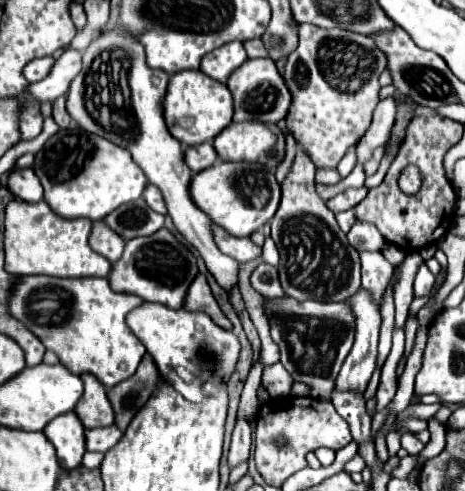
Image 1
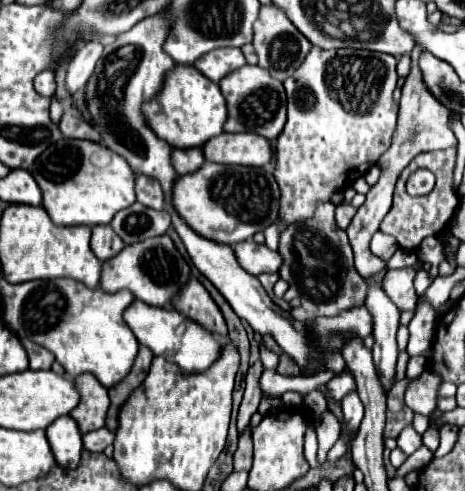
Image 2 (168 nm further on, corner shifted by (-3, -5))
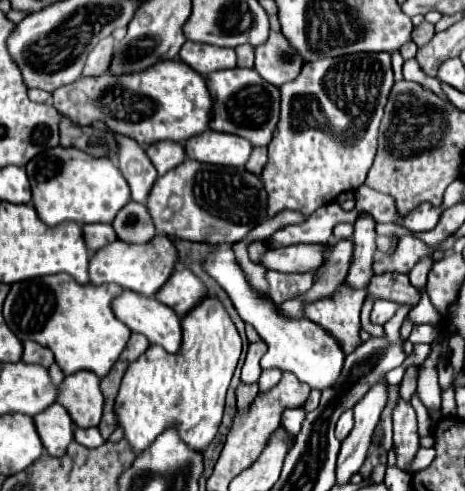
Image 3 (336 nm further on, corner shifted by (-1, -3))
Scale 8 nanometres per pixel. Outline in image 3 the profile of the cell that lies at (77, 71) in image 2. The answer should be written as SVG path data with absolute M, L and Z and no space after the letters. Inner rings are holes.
M114 37L102 39L94 51L88 55L84 65L84 75L104 75L108 71L108 61L112 61L112 49L114 49Z

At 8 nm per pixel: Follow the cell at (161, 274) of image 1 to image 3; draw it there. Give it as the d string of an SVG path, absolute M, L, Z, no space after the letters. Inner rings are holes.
M156 235L152 241L148 241L144 245L128 245L120 239L116 239L112 245L98 249L90 257L90 283L94 283L94 285L116 283L124 289L132 289L136 293L152 297L172 275L176 261L178 261L176 249L166 235Z

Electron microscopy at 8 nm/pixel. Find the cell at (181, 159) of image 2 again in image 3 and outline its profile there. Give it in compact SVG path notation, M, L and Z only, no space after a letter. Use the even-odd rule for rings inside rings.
M160 141L160 145L148 145L146 155L154 163L158 175L164 175L184 161L186 151L184 145L176 145L172 141Z

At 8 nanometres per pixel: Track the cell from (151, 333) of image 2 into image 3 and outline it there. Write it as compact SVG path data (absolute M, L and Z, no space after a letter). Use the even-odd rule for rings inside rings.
M124 289L112 301L112 311L130 331L146 335L152 345L160 345L168 353L180 349L180 317L154 297L140 297L138 293L128 293L128 289Z

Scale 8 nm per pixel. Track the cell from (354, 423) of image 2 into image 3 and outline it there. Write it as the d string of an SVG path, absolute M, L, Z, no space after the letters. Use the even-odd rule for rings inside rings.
M352 411L342 413L342 415L340 415L340 419L338 419L338 425L336 425L338 439L340 439L340 441L342 441L342 439L346 439L346 437L348 437L348 433L352 431L352 427L354 427L354 417L352 417Z

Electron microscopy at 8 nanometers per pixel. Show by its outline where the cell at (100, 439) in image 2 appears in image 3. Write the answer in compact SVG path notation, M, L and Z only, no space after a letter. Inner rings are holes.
M76 427L74 429L74 441L78 441L84 447L90 447L90 449L100 447L104 443L104 439L102 439L102 435L100 435L100 431L96 427L88 427L88 429Z

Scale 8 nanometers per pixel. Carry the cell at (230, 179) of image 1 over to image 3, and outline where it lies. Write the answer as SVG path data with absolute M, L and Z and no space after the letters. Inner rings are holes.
M184 159L172 173L156 179L146 205L156 233L212 245L232 245L266 219L268 195L262 179L244 167L220 167Z

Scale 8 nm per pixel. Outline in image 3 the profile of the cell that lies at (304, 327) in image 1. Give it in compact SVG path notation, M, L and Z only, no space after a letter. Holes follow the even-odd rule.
M376 301L372 307L372 323L384 325L398 311L398 307L400 303L394 303L394 301Z

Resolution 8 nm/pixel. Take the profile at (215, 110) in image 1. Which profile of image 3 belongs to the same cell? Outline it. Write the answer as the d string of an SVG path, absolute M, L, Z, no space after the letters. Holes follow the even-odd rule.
M158 61L156 65L152 65L152 69L144 69L144 73L130 73L128 77L112 77L112 73L104 73L100 77L80 77L72 85L56 89L52 97L54 107L72 123L92 125L94 121L102 121L110 131L132 137L140 145L156 141L184 143L186 139L208 129L212 111L212 99L206 89L204 77L182 61Z

